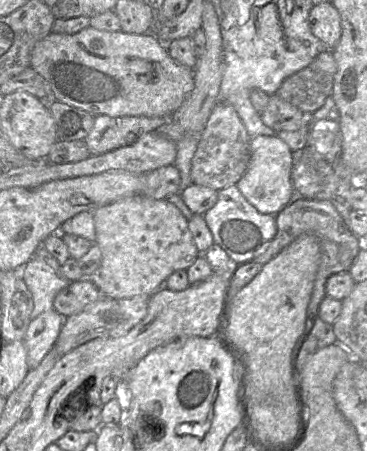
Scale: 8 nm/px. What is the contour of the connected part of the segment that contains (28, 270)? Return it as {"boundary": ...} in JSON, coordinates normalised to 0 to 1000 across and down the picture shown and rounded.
{"boundary":[[[95,570],[54,599],[54,610],[90,663],[82,712],[112,694],[144,685],[155,650],[193,627],[169,608],[153,608],[120,579]]]}

